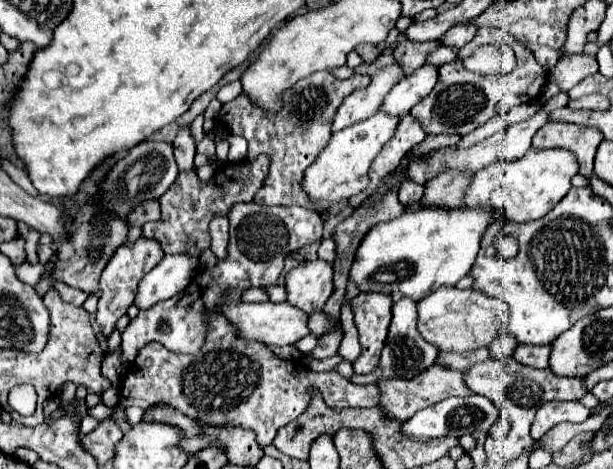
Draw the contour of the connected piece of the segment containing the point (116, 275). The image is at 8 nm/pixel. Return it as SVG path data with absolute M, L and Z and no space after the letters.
M140 237L134 243L126 243L120 245L114 255L110 257L108 265L104 267L102 275L100 275L100 301L98 301L98 313L96 313L96 323L102 331L104 337L110 337L110 333L116 329L116 323L122 315L126 315L128 307L134 303L136 297L136 289L140 279L158 265L158 261L164 257L160 245L156 241L144 239Z

